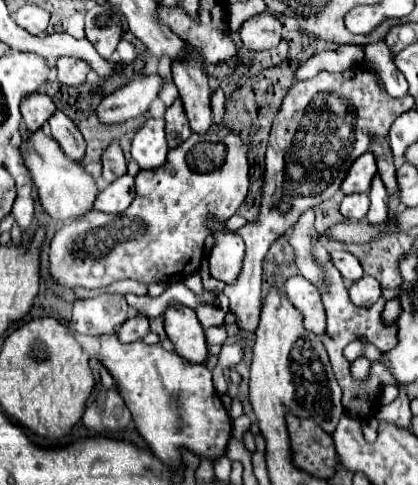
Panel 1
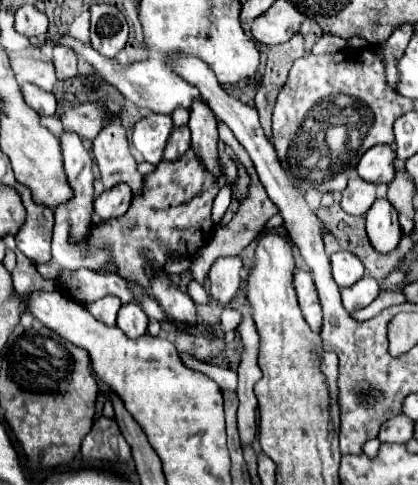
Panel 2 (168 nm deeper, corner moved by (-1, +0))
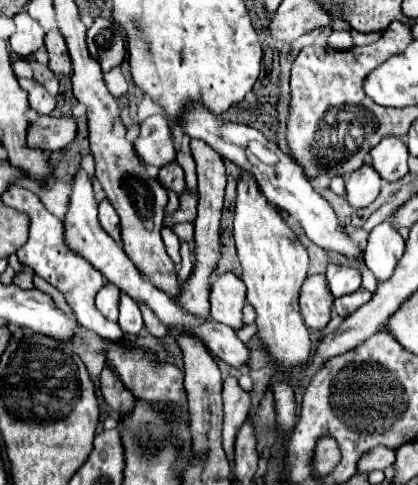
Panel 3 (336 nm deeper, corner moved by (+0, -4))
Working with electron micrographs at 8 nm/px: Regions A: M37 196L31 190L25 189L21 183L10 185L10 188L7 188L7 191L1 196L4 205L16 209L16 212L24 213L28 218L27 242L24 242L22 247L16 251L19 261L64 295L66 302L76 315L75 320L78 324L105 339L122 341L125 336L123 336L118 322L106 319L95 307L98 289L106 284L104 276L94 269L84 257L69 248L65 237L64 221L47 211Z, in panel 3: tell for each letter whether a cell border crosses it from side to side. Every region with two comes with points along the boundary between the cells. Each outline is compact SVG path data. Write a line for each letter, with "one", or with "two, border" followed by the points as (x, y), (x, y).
A: one

